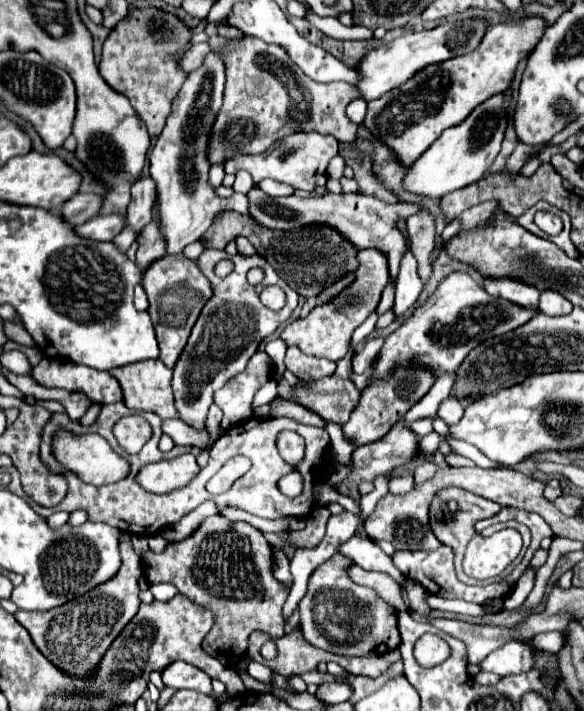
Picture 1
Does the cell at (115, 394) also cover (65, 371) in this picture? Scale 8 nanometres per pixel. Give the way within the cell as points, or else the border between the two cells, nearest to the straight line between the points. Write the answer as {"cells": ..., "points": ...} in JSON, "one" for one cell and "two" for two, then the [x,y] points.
{"cells":"one","points":[[112,385],[93,382]]}

